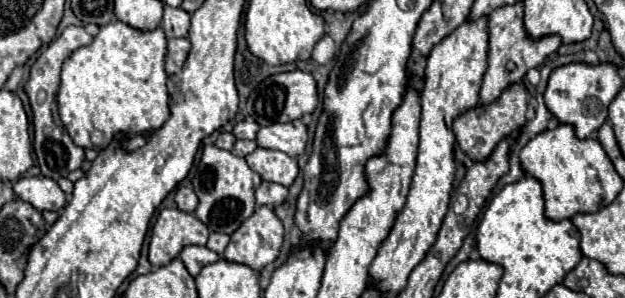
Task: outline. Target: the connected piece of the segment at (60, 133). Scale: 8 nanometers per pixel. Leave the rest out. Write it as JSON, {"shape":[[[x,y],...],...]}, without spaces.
{"shape":[[[67,26],[43,52],[41,56],[35,60],[35,64],[31,66],[31,74],[29,80],[25,84],[25,92],[29,94],[29,102],[33,108],[33,128],[35,128],[35,142],[33,142],[33,150],[41,168],[41,174],[51,178],[51,180],[59,180],[65,178],[69,172],[77,170],[83,160],[83,148],[75,146],[73,140],[69,138],[63,122],[59,120],[57,114],[57,88],[59,88],[59,74],[61,74],[61,66],[63,62],[79,48],[89,46],[93,42],[93,36],[87,34],[87,30],[83,26]]]}

